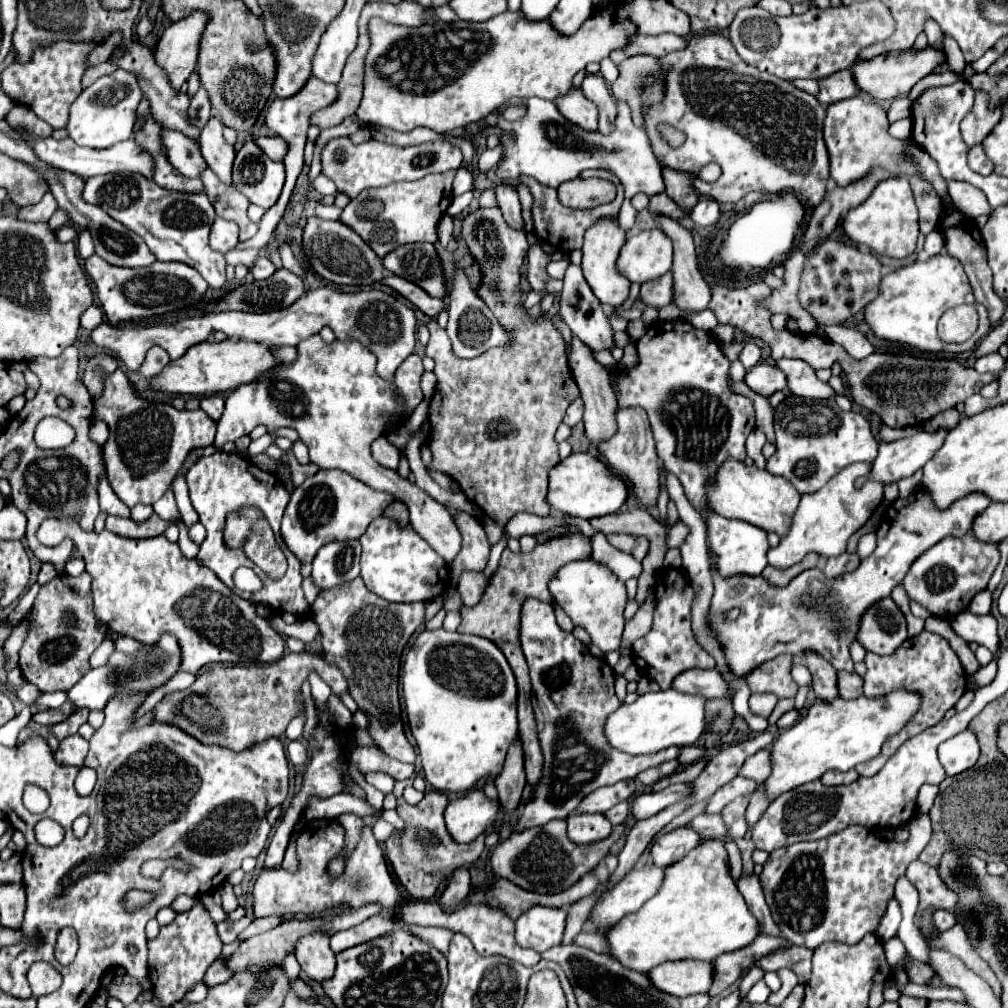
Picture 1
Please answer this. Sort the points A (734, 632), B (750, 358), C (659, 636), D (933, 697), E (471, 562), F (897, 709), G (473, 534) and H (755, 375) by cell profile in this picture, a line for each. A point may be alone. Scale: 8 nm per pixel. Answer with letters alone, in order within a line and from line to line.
A
B
C
D
E G
F
H

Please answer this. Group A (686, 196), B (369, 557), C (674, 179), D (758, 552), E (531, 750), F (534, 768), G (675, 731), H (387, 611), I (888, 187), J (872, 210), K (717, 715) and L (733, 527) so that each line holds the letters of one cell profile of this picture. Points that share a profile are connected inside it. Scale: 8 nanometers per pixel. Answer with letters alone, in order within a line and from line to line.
A C
B
D L
E F
G
H
I J
K

